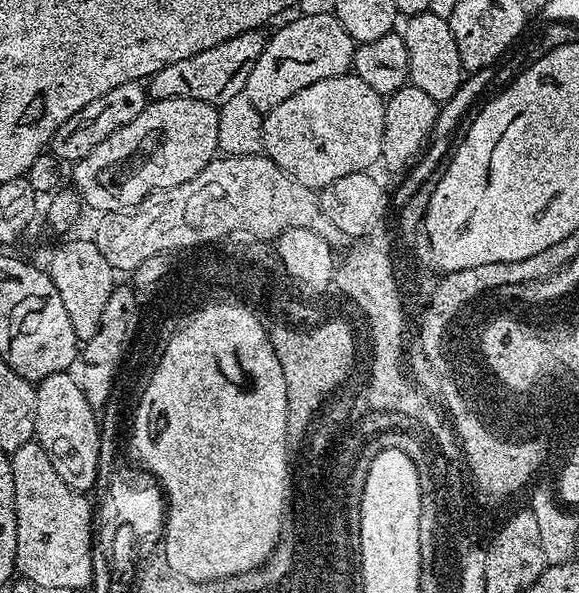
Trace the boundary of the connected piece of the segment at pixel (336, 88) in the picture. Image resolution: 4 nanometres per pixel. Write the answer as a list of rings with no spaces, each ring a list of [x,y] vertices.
[[[354,74],[335,75],[322,81],[314,81],[314,85],[306,85],[306,89],[298,89],[294,97],[286,97],[282,105],[264,115],[262,129],[262,151],[274,161],[294,181],[313,189],[330,185],[330,181],[338,181],[338,177],[350,177],[350,173],[368,171],[371,163],[379,160],[382,147],[382,129],[384,128],[385,100],[366,81]]]

